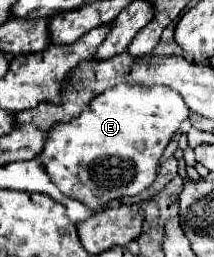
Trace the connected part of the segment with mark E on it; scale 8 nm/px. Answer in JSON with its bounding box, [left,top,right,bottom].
[41,84,189,210]

